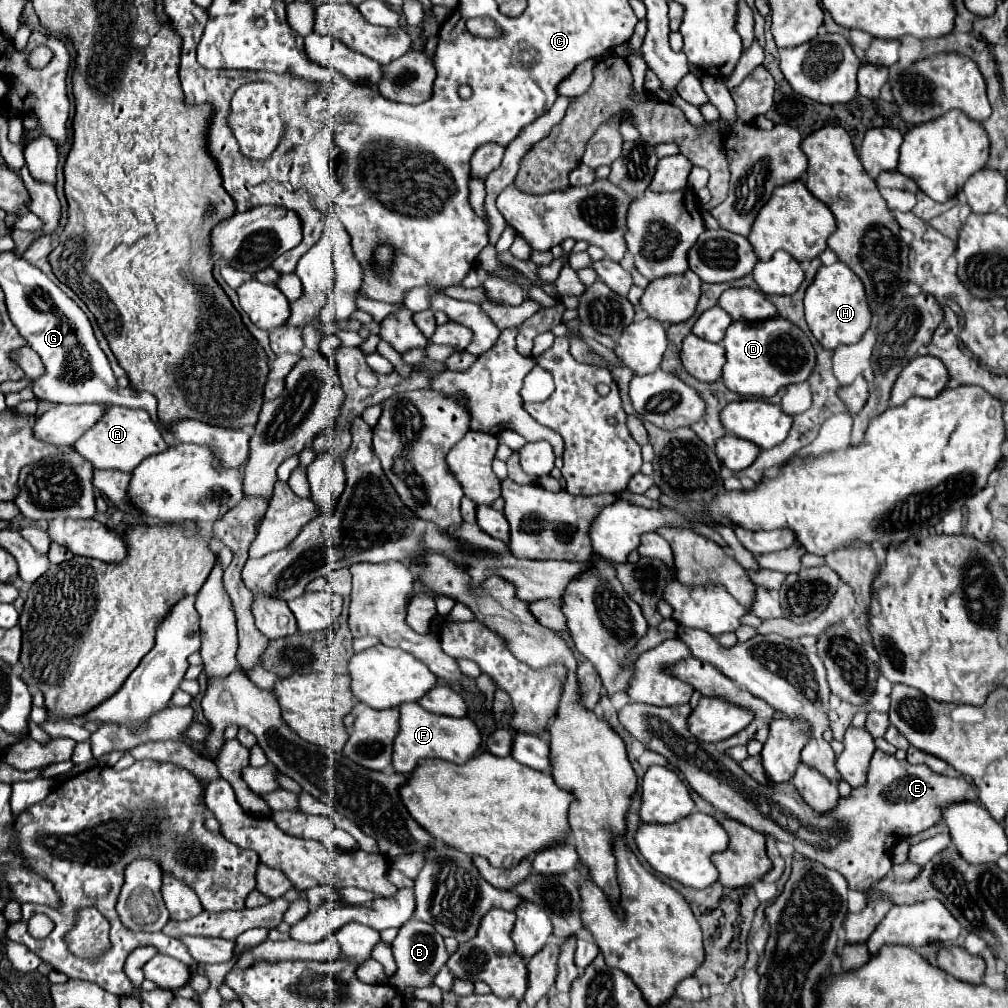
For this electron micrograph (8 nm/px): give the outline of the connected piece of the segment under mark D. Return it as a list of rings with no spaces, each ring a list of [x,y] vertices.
[[[781,317],[757,323],[731,323],[725,333],[723,347],[727,363],[721,379],[729,391],[743,397],[773,397],[781,387],[807,381],[815,367],[815,349],[807,335],[795,323]]]

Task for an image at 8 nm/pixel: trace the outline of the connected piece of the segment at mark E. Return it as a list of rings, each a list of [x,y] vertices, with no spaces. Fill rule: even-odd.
[[[627,703],[619,711],[619,721],[647,749],[661,753],[673,767],[677,767],[685,775],[691,789],[697,791],[703,799],[707,799],[717,811],[745,823],[745,825],[749,825],[765,835],[773,835],[777,841],[791,843],[803,857],[815,859],[815,861],[823,863],[825,867],[839,871],[847,879],[849,889],[865,891],[875,881],[889,875],[889,871],[893,867],[891,849],[899,839],[917,835],[919,831],[925,831],[925,829],[937,825],[943,819],[943,809],[947,809],[949,805],[955,805],[959,801],[973,801],[977,795],[977,789],[965,777],[945,777],[945,775],[933,773],[925,765],[911,765],[909,761],[899,761],[899,759],[895,759],[895,755],[887,755],[887,753],[877,749],[871,757],[865,785],[855,787],[849,797],[841,797],[829,813],[819,813],[819,811],[813,811],[801,799],[801,795],[797,793],[797,789],[791,781],[781,783],[781,785],[771,785],[771,783],[761,785],[749,773],[745,773],[731,757],[717,751],[715,743],[697,741],[687,731],[687,715],[689,713],[691,713],[689,703],[679,705],[679,707],[677,705],[675,707],[653,707],[653,705],[645,705],[645,703]],[[809,833],[819,835],[821,845],[809,843],[809,841],[813,841],[813,839],[809,839]]]

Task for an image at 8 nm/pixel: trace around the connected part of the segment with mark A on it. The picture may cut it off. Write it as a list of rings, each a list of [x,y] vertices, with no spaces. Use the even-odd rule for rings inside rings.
[[[109,405],[105,409],[101,421],[97,421],[91,429],[87,429],[79,437],[79,443],[75,445],[75,449],[79,455],[83,455],[87,461],[91,461],[93,467],[97,467],[97,469],[119,469],[119,471],[131,473],[145,457],[165,451],[167,443],[145,409]]]

